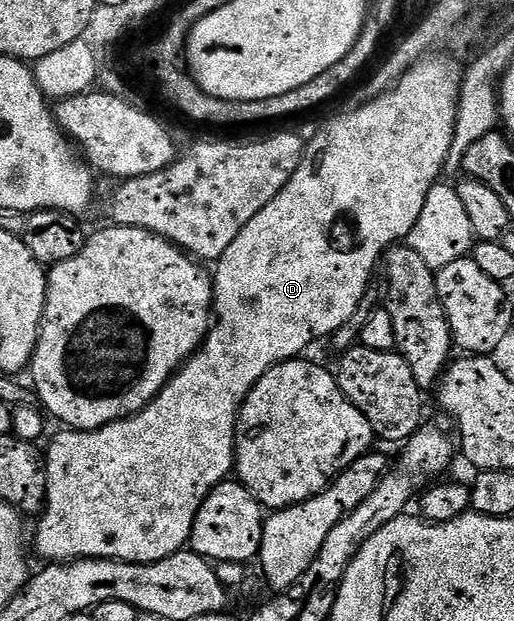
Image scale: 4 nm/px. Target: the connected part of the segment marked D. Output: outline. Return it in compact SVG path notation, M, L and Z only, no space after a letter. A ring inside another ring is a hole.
M420 62L407 71L399 81L396 82L393 88L388 88L387 91L375 97L374 100L368 100L360 103L360 108L355 108L352 112L343 112L336 120L331 120L319 133L316 134L312 140L306 141L303 149L303 157L301 162L297 166L295 173L289 178L289 182L284 186L277 195L273 198L273 202L269 202L269 206L265 206L251 219L248 224L243 227L241 234L237 234L237 238L233 238L233 242L229 242L229 246L225 250L225 254L221 254L219 259L214 261L213 264L213 316L214 324L208 327L207 335L202 341L201 347L194 354L187 357L183 361L181 367L168 379L167 383L163 385L159 393L156 394L147 405L140 409L139 412L135 412L131 416L125 416L122 420L114 420L112 424L105 424L100 428L94 428L88 432L76 432L74 430L59 430L55 437L51 440L51 445L48 446L47 452L45 448L45 500L47 496L47 513L39 520L39 525L35 528L35 548L44 556L44 561L47 562L66 562L68 560L123 560L126 564L152 564L157 562L161 558L169 558L174 552L184 551L185 545L191 539L191 527L195 521L195 515L199 512L199 508L203 505L203 499L207 497L207 493L211 489L216 488L219 484L222 484L224 480L228 479L232 475L235 467L235 418L239 415L239 407L243 405L243 399L247 397L247 391L258 382L262 376L274 366L274 364L280 364L286 360L296 359L307 347L310 346L314 340L319 340L322 336L331 336L338 328L343 328L351 319L356 319L359 311L359 304L363 300L363 296L369 292L369 286L367 283L371 280L371 271L375 268L375 263L380 263L381 257L386 253L387 249L393 244L400 243L404 238L407 238L414 228L416 220L422 210L424 201L426 200L427 194L431 188L440 179L440 172L443 166L443 162L448 158L451 153L451 142L455 132L455 115L457 114L457 106L459 105L459 86L463 82L464 69L458 68L457 65L449 62L447 64L427 64L428 62Z

